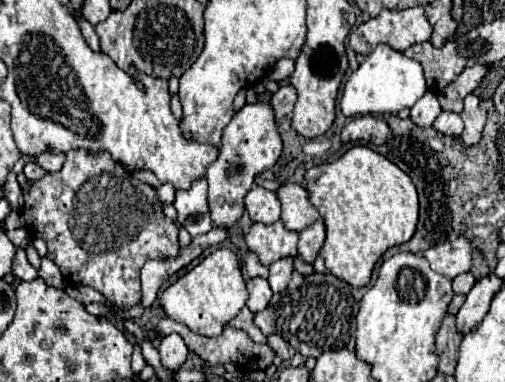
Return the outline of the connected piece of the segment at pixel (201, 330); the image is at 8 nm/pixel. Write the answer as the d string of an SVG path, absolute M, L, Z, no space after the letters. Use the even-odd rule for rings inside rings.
M227 248L213 250L205 260L201 260L191 272L181 276L175 284L165 288L161 296L161 306L165 314L181 324L185 324L195 334L213 338L219 336L227 322L237 316L237 312L247 302L247 288L241 276L237 256Z

